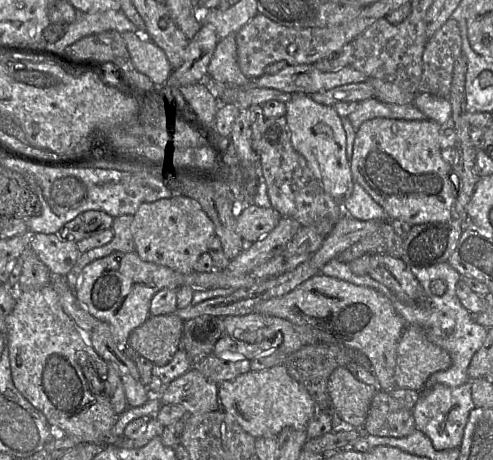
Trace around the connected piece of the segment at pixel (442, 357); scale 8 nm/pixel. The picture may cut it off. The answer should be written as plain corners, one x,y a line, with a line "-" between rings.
407,324
397,347
395,386
420,392
430,375
451,364
450,354
431,342
422,327

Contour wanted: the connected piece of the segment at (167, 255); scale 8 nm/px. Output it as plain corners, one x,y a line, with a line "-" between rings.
173,195
141,204
133,215
131,233
134,251
142,260
187,274
194,271
193,265
198,257
208,251
208,242
215,230
213,222
196,200

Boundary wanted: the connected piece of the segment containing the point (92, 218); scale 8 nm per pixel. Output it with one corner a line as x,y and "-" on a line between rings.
88,210
65,224
57,233
62,238
79,241
112,228
114,218
99,210

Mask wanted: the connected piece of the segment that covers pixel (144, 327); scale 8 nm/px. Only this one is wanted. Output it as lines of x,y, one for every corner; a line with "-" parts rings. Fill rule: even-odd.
175,314
150,316
130,333
127,346
154,365
166,365
181,347
183,323

